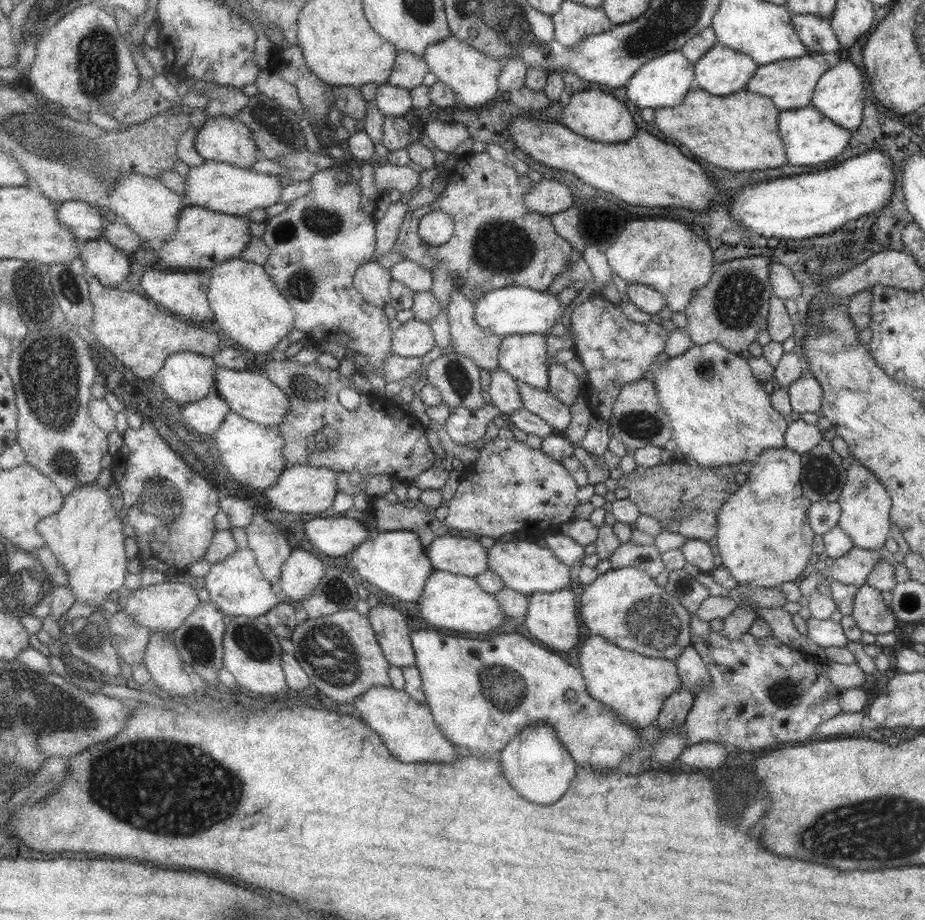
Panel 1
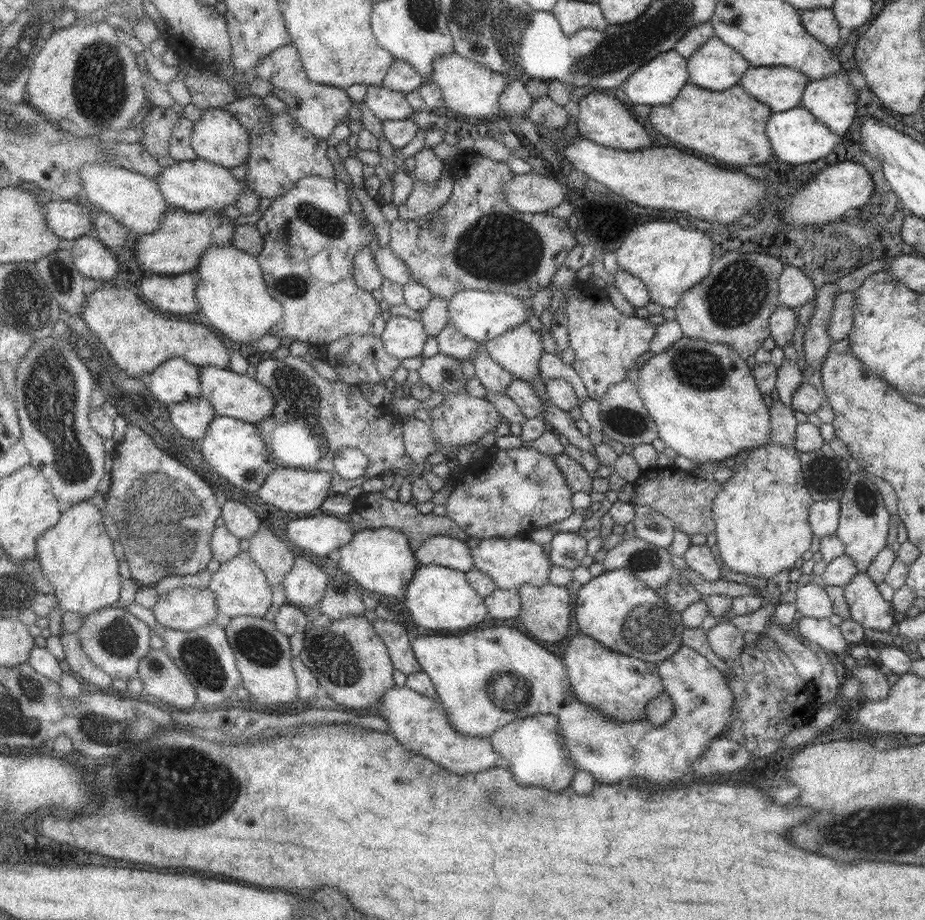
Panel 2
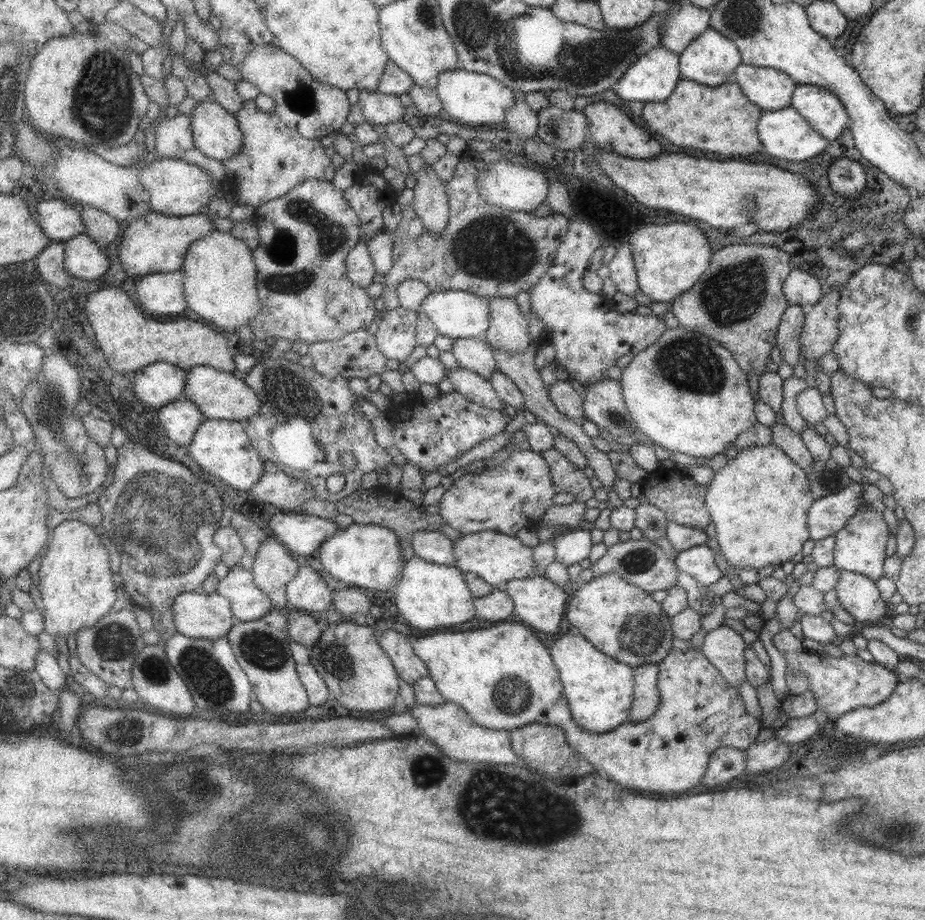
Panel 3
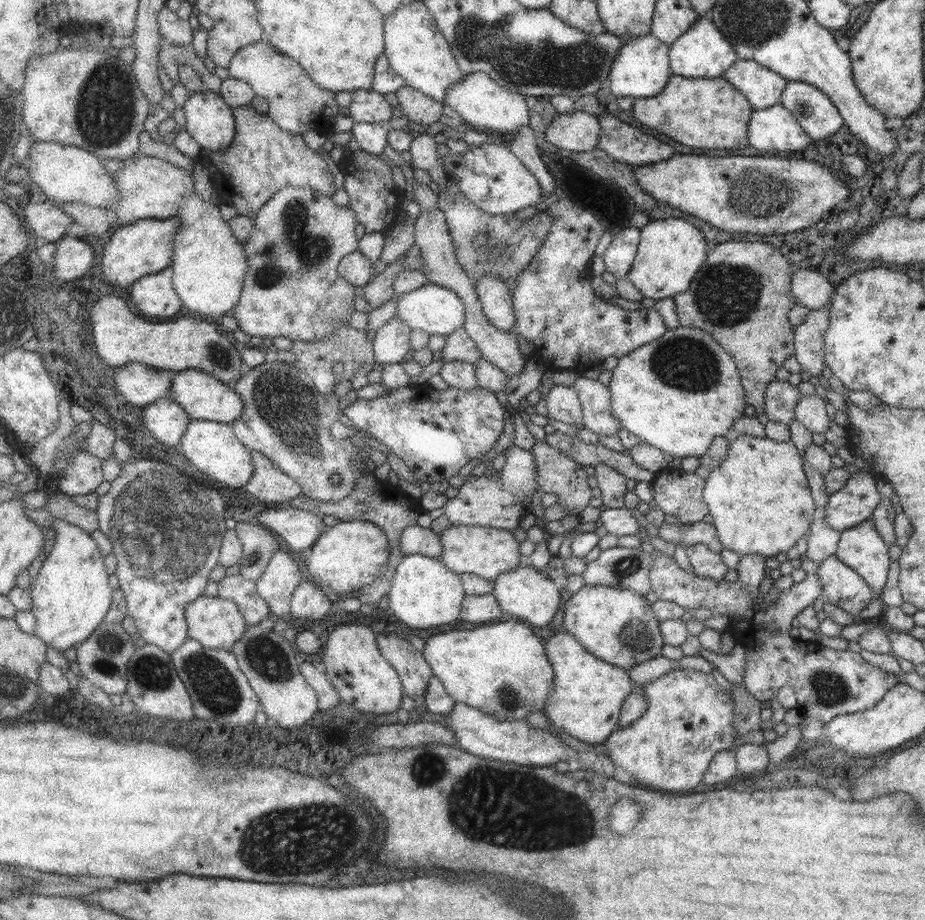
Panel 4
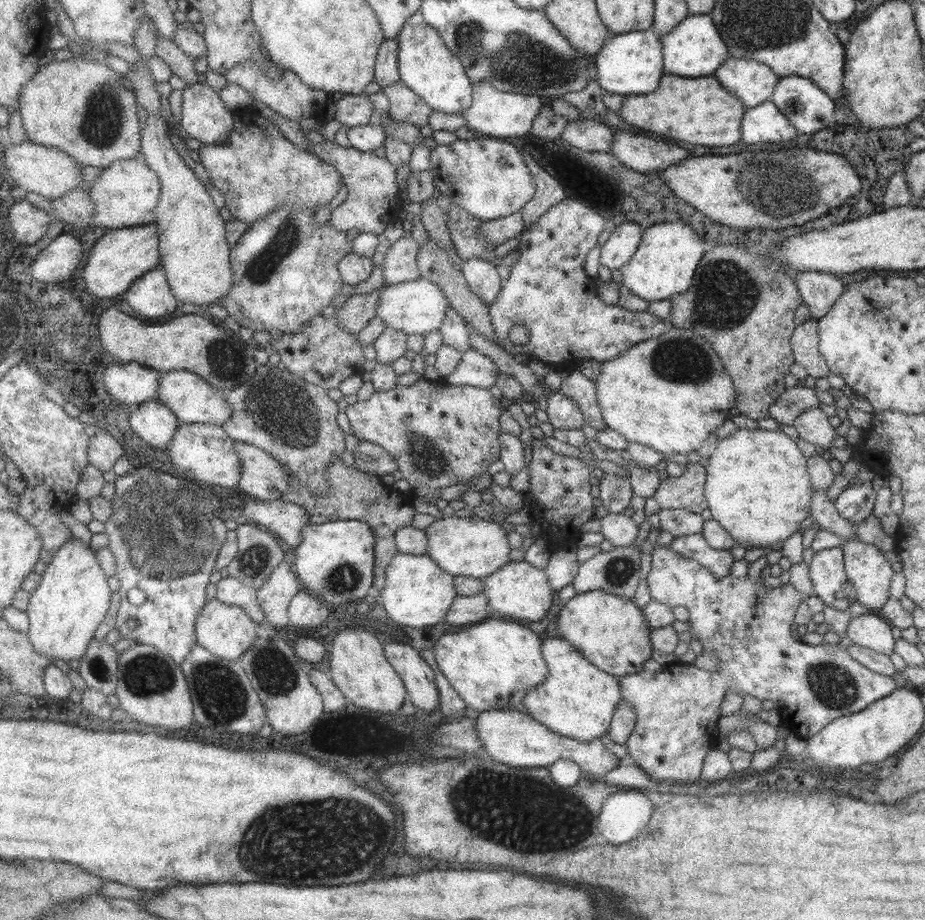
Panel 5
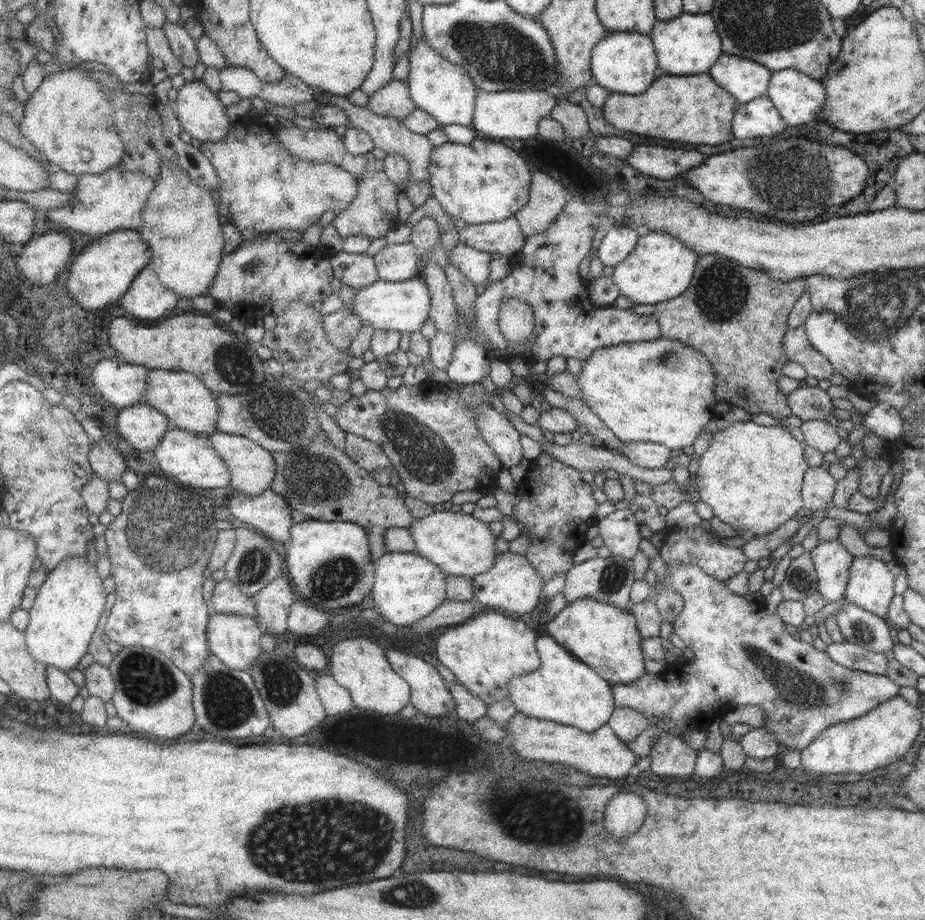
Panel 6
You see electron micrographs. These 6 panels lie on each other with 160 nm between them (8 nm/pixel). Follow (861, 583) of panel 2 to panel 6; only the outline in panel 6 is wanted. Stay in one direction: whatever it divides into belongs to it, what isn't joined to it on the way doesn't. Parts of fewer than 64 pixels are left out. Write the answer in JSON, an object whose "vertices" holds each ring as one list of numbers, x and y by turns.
{"vertices":[[819,540,809,553,818,578,816,591,821,594,821,598,827,603,843,599,848,568,854,556,837,540]]}

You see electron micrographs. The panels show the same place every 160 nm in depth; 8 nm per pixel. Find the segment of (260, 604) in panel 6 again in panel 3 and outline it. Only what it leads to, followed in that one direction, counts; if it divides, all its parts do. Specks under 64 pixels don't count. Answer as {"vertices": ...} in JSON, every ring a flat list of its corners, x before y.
{"vertices":[[269,535,254,554,252,579,255,586,270,598,273,608,285,611,286,584,298,568,299,562,293,560,284,544]]}

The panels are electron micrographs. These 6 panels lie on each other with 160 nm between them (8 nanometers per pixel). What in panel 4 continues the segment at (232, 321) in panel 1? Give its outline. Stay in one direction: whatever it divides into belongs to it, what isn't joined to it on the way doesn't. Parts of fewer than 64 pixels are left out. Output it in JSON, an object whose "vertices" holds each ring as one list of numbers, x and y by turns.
{"vertices":[[186,194,184,202,178,206,178,213,173,217,177,217,178,232,173,239,173,263,169,269,173,274,172,285,177,298,189,310,190,315,196,317,218,321,223,315,230,315,239,301,247,262,243,246,233,238,227,222,221,219,218,202,205,203,196,194]]}

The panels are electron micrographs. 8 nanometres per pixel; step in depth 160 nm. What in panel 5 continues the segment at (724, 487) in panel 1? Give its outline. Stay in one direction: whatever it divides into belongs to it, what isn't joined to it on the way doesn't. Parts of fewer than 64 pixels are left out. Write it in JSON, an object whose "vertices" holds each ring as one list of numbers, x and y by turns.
{"vertices":[[687,462,680,476,666,476,652,494,660,509,683,509,700,513,707,508,703,494,706,470,699,463]]}

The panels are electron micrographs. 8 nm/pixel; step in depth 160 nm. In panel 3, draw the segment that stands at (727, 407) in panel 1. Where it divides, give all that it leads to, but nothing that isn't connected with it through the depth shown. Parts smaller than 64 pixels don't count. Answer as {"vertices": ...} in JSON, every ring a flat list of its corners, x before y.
{"vertices":[[681,327,665,329,645,350,633,354,633,359,622,369,619,386,637,431,670,452,710,458,723,453,737,434,757,424,748,379,733,355,708,336]]}

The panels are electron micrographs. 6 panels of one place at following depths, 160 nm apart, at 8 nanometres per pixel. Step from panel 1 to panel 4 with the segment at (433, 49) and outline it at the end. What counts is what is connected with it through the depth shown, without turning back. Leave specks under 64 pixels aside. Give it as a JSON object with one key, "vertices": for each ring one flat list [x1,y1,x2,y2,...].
{"vertices":[[483,72,466,74,459,82,451,83,446,88,442,102,461,115,465,127,477,130,514,132,517,126,529,122,524,96,499,86]]}

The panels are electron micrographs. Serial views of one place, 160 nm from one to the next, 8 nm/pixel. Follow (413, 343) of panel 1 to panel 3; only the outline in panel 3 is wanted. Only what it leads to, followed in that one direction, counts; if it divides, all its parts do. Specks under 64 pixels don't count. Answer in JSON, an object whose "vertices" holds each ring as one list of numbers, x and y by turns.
{"vertices":[[402,307,384,313,374,334,377,348,386,356,402,362,417,345,415,334,417,314]]}

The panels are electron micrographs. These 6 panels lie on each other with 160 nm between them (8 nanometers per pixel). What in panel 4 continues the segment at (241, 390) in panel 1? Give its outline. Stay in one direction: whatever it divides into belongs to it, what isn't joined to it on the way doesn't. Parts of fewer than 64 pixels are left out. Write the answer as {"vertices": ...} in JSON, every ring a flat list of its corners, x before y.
{"vertices":[[197,369,172,372,171,376,172,382,169,384,168,396,182,406,191,420,210,420,231,424,233,420,239,418,243,408,241,397,229,386,219,382,217,378]]}

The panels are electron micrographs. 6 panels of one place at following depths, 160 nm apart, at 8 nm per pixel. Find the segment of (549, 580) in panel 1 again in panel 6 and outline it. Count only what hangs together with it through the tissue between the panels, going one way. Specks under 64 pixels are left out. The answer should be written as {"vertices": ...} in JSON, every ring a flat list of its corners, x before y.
{"vertices":[[433,511,433,513,422,517,421,519,412,519,410,526,407,526,409,536,415,541,414,552,430,560,435,566,439,567,441,572,446,575,473,577,476,574,487,572,495,562,497,553,495,552,495,539,489,530,486,522,481,522,473,518,470,514,448,511]]}

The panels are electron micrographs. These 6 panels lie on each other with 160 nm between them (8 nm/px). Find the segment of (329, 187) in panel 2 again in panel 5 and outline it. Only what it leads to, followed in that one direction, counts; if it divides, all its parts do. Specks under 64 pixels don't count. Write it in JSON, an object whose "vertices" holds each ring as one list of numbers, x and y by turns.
{"vertices":[[277,205,266,215,249,223,238,242,230,248,229,264,233,283,218,304,241,328,249,328,253,333,275,328,281,333,295,334,305,321,320,315,321,309,330,305,333,296,340,292,342,281,336,265,341,258,351,253,351,244,347,242,346,234,335,230,329,221,316,223,314,213,301,205]]}

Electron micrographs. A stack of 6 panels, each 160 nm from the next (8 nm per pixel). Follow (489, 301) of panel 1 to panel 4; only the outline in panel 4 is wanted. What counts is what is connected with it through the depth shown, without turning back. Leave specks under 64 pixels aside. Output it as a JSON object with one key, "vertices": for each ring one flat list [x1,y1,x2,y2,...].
{"vertices":[[427,282,425,285,406,292,398,298,395,307,395,316,405,322,410,329,419,329,430,335,446,336,464,326,465,310,463,302,448,288]]}

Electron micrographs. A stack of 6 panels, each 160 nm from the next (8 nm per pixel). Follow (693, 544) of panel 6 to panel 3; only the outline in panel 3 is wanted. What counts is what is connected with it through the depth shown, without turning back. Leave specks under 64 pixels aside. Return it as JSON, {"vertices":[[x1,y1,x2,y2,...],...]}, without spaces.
{"vertices":[[705,544,677,552,674,563,679,571,692,576,698,585,708,586,723,575,715,565,715,556]]}

